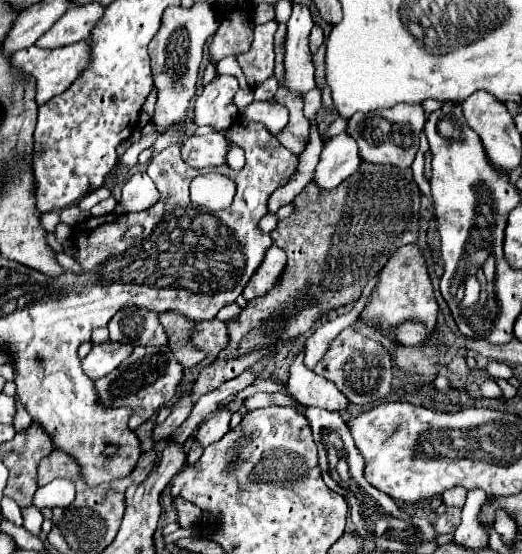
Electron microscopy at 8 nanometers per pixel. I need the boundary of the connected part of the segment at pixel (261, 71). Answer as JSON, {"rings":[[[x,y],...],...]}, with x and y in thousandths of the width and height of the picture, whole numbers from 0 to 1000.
{"rings":[[[529,38],[506,45],[487,45],[487,74],[475,96],[452,99],[467,135],[479,139],[479,150],[498,153],[525,132],[525,60],[533,52]]]}

